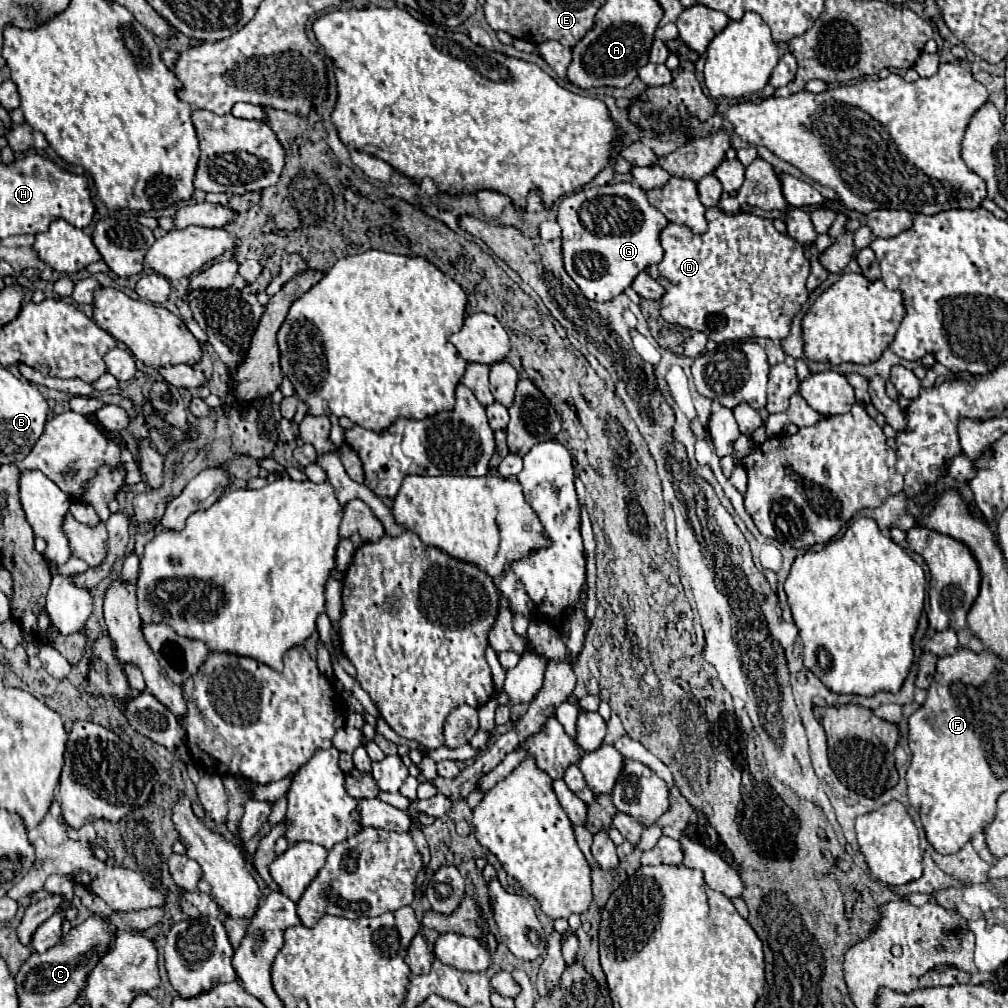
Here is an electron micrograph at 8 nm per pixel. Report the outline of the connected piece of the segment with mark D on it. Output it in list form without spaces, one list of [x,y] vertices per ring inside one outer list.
[[[718,207],[706,211],[708,231],[702,235],[692,233],[684,225],[670,223],[662,231],[664,259],[658,265],[646,269],[664,289],[662,317],[668,323],[678,323],[686,329],[702,331],[712,341],[748,341],[756,337],[784,339],[790,333],[790,321],[808,299],[806,277],[810,275],[810,261],[804,257],[804,247],[790,235],[780,233],[770,219],[756,217],[750,213],[724,215]]]

